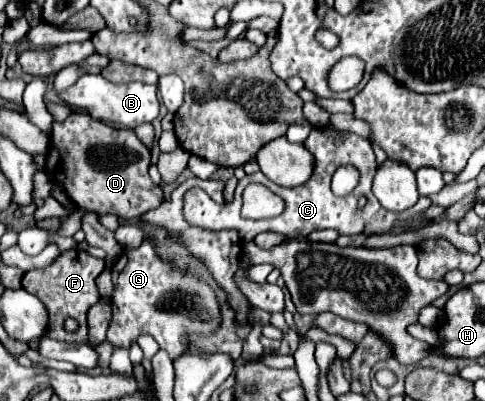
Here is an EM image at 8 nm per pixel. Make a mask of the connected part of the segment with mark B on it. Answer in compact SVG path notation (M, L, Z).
M81 75L75 85L65 91L59 91L57 97L77 109L85 109L91 119L103 121L113 127L121 129L135 129L143 123L151 123L159 115L159 99L157 99L157 85L147 85L141 81L131 83L111 83L101 75Z

